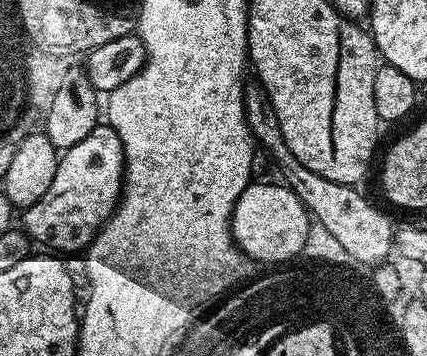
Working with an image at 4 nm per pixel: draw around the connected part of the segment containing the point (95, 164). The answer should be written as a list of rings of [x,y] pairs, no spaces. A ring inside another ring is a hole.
[[[108,124],[94,126],[80,144],[61,151],[56,176],[52,176],[48,192],[44,192],[36,204],[21,211],[21,229],[35,243],[43,242],[47,251],[62,256],[85,251],[118,206],[125,176],[126,157],[120,136]]]

